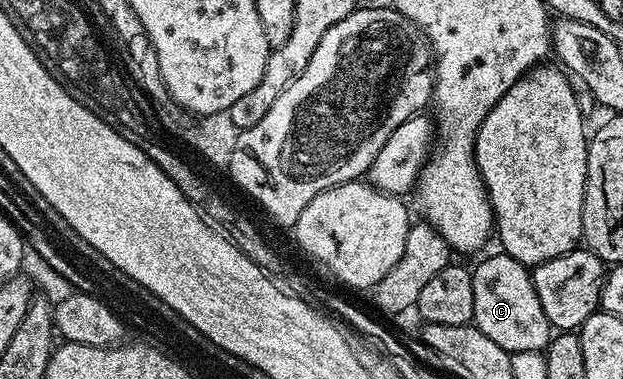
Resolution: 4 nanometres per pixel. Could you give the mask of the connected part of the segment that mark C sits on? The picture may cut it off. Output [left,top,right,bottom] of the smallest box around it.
[472,252,551,352]

